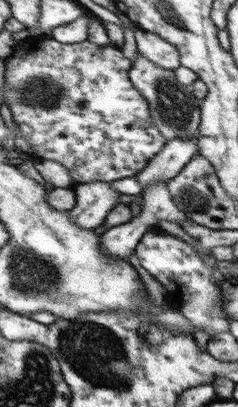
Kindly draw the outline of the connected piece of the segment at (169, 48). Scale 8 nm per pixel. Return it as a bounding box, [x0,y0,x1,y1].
[134,27,180,70]

